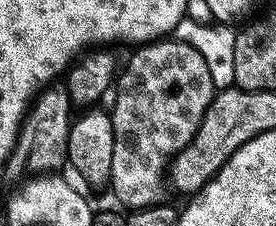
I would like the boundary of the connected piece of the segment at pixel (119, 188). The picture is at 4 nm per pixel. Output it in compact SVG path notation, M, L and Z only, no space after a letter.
M165 37L155 43L137 46L133 51L136 52L129 57L125 67L123 64L115 80L116 100L113 101L112 107L110 106L114 125L114 161L110 161L110 191L116 194L121 208L143 209L165 202L166 161L176 156L186 145L190 145L190 141L198 133L198 125L202 125L206 109L212 103L214 88L210 69L207 68L202 53L190 44L181 43L173 37Z

